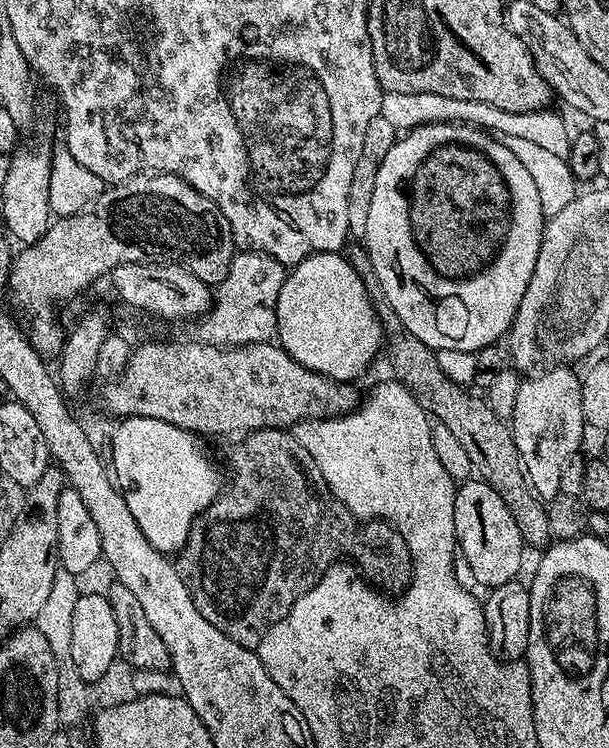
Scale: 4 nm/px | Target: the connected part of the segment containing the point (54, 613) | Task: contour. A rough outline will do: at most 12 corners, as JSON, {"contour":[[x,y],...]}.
{"contour":[[57,571],[34,627],[58,666],[58,718],[72,730],[88,716],[90,686],[74,670],[70,629],[82,594]]}

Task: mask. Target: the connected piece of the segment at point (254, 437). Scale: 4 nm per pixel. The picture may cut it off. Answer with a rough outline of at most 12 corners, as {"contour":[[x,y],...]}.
{"contour":[[257,428],[174,560],[259,649],[341,558],[396,594],[402,534],[361,526],[291,431]]}

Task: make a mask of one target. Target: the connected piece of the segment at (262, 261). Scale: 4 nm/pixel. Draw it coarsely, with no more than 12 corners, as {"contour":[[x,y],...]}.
{"contour":[[240,250],[214,288],[199,339],[215,348],[276,336],[285,265]]}

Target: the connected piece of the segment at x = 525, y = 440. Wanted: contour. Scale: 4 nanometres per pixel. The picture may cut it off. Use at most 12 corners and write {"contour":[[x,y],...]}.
{"contour":[[580,376],[524,378],[512,400],[514,446],[532,491],[560,493],[586,433]]}

